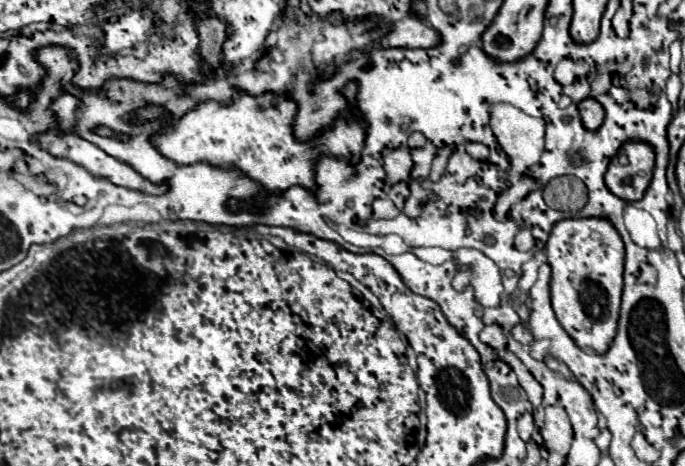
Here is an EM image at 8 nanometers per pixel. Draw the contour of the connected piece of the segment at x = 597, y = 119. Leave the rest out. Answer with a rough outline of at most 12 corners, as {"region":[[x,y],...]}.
{"region":[[590,97],[578,103],[582,123],[596,131],[604,121],[604,109]]}

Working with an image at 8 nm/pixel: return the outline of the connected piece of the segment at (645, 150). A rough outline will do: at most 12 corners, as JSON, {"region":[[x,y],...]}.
{"region":[[626,143],[610,161],[606,187],[640,201],[654,169],[654,151]]}

